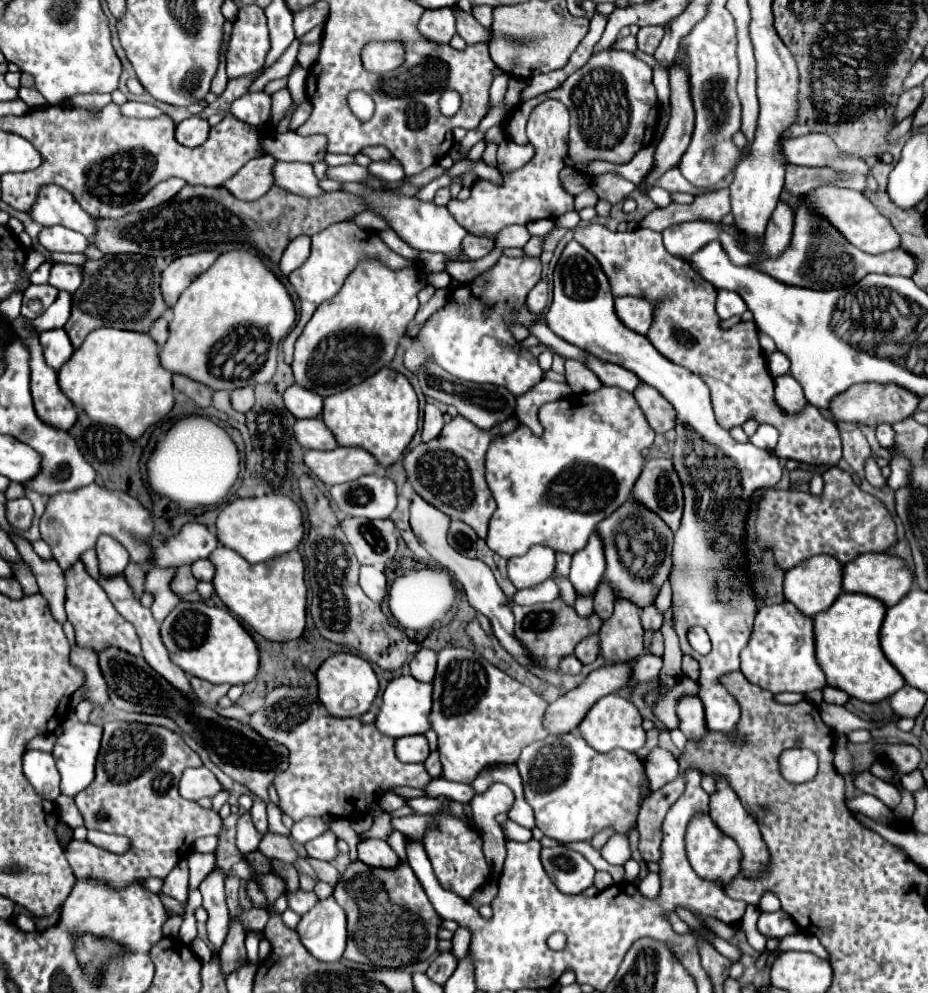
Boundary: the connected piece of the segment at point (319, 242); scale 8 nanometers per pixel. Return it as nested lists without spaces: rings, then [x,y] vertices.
[[[344,221],[344,223],[334,223],[332,227],[328,227],[328,229],[320,231],[320,233],[316,233],[316,235],[312,235],[312,253],[310,253],[310,257],[304,261],[302,267],[298,267],[296,271],[292,271],[292,273],[288,275],[288,281],[290,281],[290,285],[294,287],[296,295],[298,295],[298,299],[300,299],[300,319],[298,319],[298,323],[292,327],[292,331],[288,333],[288,337],[284,339],[284,361],[286,361],[288,365],[292,363],[294,343],[296,343],[296,339],[300,337],[304,325],[306,325],[306,323],[310,321],[310,317],[314,315],[314,309],[316,309],[320,303],[332,299],[332,297],[340,291],[340,287],[342,287],[342,283],[346,281],[348,273],[356,267],[356,263],[360,263],[360,257],[378,257],[378,259],[382,259],[388,267],[394,267],[394,269],[412,265],[410,259],[404,259],[404,257],[396,255],[394,251],[390,251],[390,249],[378,239],[376,233],[364,231],[364,229],[360,229],[360,227],[356,227],[354,223],[348,223],[348,221]]]

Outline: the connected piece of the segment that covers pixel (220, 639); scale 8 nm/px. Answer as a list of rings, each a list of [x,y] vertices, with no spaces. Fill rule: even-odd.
[[[180,601],[174,609],[174,615],[166,617],[166,621],[162,623],[160,633],[172,661],[188,675],[200,677],[210,683],[240,685],[252,681],[258,673],[258,645],[228,609],[212,607],[206,603]]]

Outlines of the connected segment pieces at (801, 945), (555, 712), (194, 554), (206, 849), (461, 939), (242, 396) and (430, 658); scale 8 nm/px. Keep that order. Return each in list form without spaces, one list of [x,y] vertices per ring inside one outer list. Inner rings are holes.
[[[800,933],[800,935],[792,935],[792,937],[786,937],[780,941],[780,949],[786,951],[786,949],[800,949],[800,951],[812,951],[814,955],[818,955],[820,959],[828,959],[828,951],[824,951],[822,943],[812,937],[812,935],[806,935],[806,933]]]
[[[628,663],[606,665],[606,667],[602,667],[602,669],[592,671],[574,691],[564,693],[562,697],[558,697],[554,703],[548,705],[548,711],[546,711],[546,715],[544,715],[544,727],[548,729],[548,733],[556,735],[556,733],[570,733],[570,731],[574,731],[574,729],[580,725],[580,721],[584,719],[584,715],[590,711],[590,707],[592,707],[600,697],[604,697],[604,695],[608,695],[608,693],[616,693],[616,691],[620,691],[622,687],[628,685],[628,681],[630,681],[630,675],[628,675],[628,673],[630,673],[630,671],[632,671],[632,667],[630,667]]]
[[[188,523],[174,537],[168,537],[162,547],[154,549],[152,565],[170,567],[170,565],[186,565],[196,559],[206,559],[218,547],[216,533],[200,523]]]
[[[216,836],[200,838],[194,843],[194,850],[200,853],[214,853],[218,847],[218,841]]]
[[[458,927],[458,929],[454,931],[454,937],[452,937],[452,951],[454,951],[456,959],[462,959],[462,957],[464,957],[464,953],[468,953],[470,939],[472,939],[472,935],[470,935],[470,931],[468,931],[468,929]]]
[[[244,387],[244,389],[236,389],[234,391],[234,407],[238,411],[248,411],[254,405],[254,391],[252,387]]]
[[[420,649],[410,661],[410,673],[418,681],[432,681],[436,673],[436,653],[432,649]]]

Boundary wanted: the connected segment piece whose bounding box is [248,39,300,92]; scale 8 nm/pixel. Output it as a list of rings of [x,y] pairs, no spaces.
[[[294,39],[285,53],[271,67],[267,68],[258,79],[254,81],[248,91],[262,91],[268,82],[287,76],[297,59],[299,47],[300,41],[298,41],[298,39]]]

